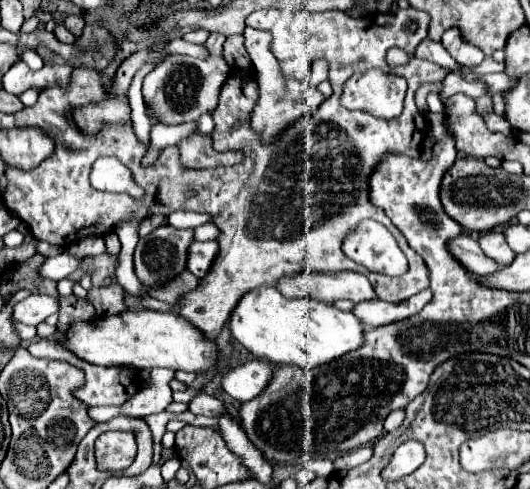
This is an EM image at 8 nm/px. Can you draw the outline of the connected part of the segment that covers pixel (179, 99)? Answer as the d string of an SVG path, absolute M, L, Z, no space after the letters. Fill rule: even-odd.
M210 35L208 41L204 43L204 47L208 49L208 57L204 61L196 61L200 69L196 69L198 77L200 79L190 79L186 83L180 83L180 61L177 61L175 57L169 55L158 63L144 79L144 87L142 87L142 95L144 95L144 103L146 103L146 109L150 111L150 115L160 121L160 123L166 123L166 125L178 125L178 123L188 123L188 121L198 121L200 115L204 113L212 113L218 105L218 91L222 89L224 81L226 81L226 75L230 73L228 71L228 65L224 61L224 55L222 55L222 45L224 45L226 37L222 35ZM173 63L176 65L173 66ZM174 68L174 73L172 69ZM182 85L188 85L188 87L182 87Z

